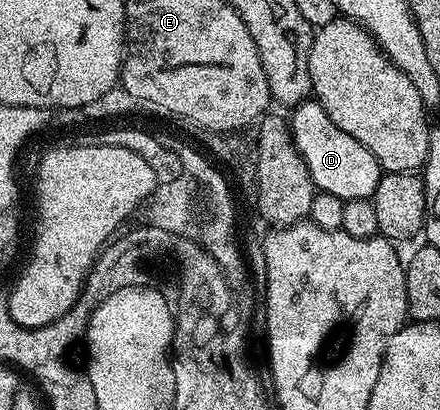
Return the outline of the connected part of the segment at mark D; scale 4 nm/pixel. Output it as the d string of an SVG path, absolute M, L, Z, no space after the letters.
M308 100L290 111L291 138L295 141L297 152L305 160L309 168L309 176L313 180L316 191L337 196L343 202L374 199L375 189L381 177L379 161L349 132L341 132L329 116L325 116L325 108L314 100Z

